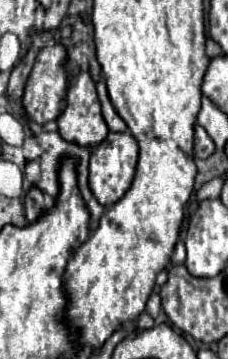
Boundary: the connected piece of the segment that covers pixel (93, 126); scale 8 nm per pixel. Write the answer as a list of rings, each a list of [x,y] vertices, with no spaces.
[[[80,73],[70,85],[66,109],[58,117],[58,133],[80,147],[94,147],[108,135],[108,127],[100,113],[96,85],[88,73]]]

